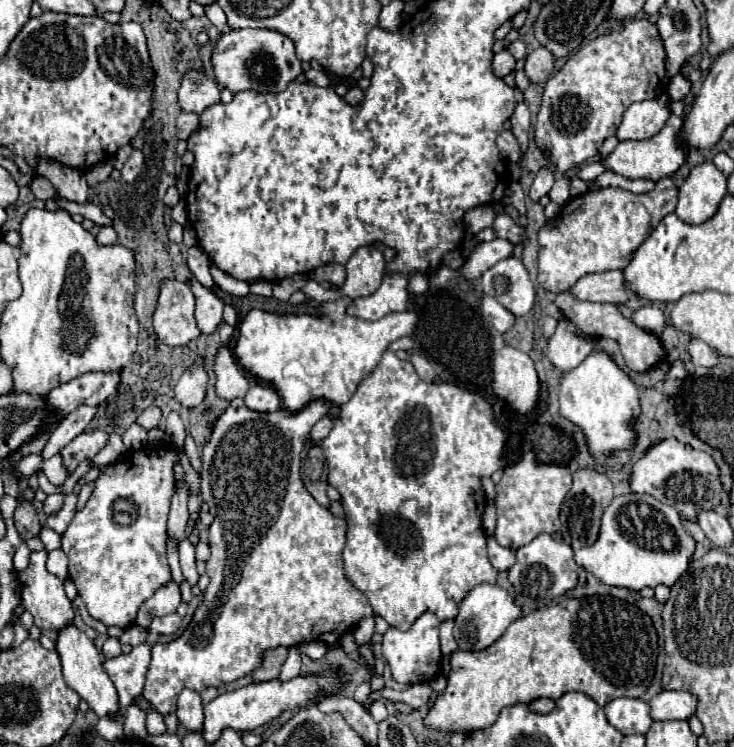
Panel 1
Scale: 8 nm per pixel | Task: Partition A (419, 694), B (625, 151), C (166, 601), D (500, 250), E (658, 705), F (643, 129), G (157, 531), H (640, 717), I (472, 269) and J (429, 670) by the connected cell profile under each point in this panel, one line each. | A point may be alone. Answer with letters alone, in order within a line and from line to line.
A
B
C
D I
E
F
G
H
J

